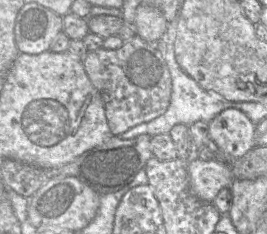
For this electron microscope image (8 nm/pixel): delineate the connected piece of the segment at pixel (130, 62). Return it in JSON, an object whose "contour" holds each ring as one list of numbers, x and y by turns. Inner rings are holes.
{"contour":[[135,35,119,49,99,48,82,60,85,71,102,98,112,136,149,122,166,112,171,99,171,77,163,49]]}

